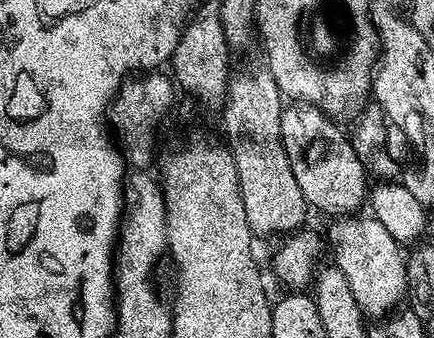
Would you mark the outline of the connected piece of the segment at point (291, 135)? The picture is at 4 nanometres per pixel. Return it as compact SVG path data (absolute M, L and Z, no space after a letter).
M293 101L281 112L281 140L291 161L291 173L295 173L299 189L303 189L306 204L313 206L314 203L319 210L330 211L330 216L345 217L356 212L353 210L364 199L366 202L367 167L359 151L357 155L337 126L334 120L309 103Z

